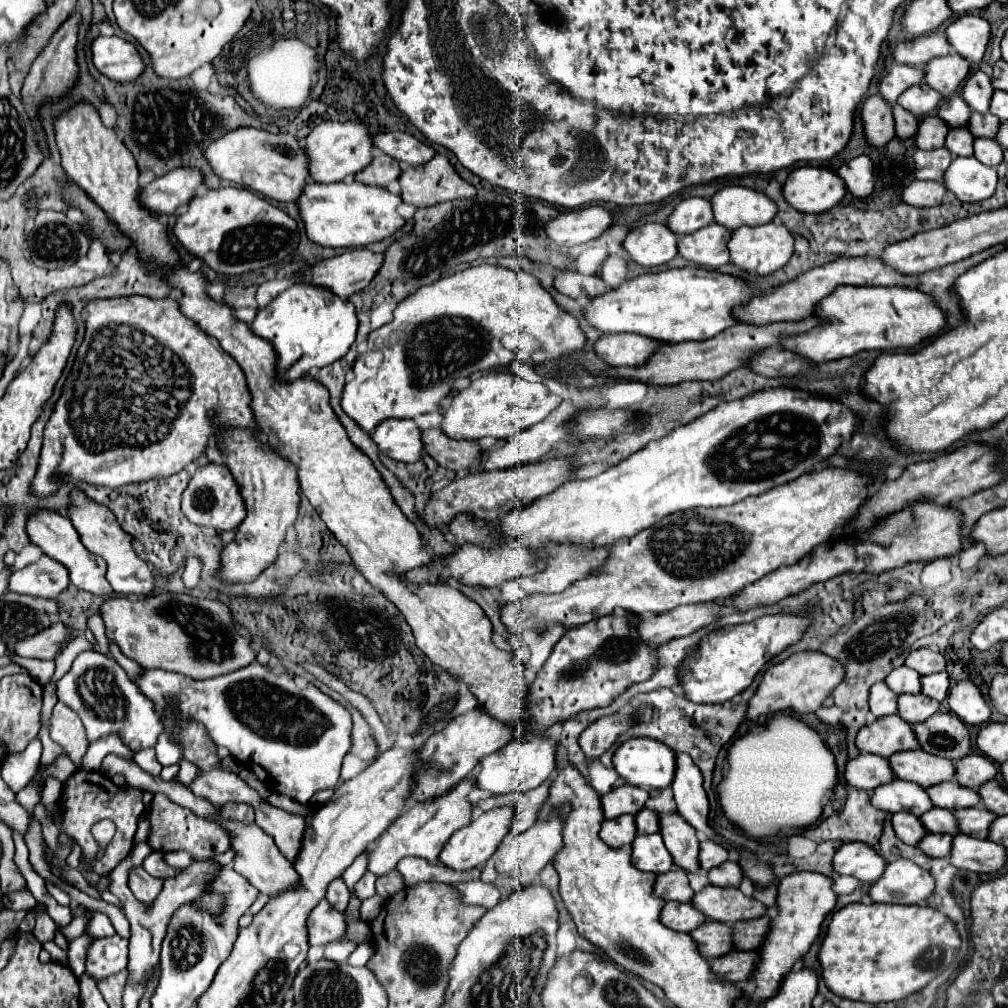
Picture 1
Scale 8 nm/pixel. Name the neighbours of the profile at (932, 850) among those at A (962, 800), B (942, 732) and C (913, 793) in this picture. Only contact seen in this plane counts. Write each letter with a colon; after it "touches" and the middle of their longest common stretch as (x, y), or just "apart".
A: apart
B: apart
C: apart

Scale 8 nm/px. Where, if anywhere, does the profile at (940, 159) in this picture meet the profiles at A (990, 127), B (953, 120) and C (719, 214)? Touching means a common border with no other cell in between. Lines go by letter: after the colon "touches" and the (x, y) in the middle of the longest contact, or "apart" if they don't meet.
A: apart
B: apart
C: apart

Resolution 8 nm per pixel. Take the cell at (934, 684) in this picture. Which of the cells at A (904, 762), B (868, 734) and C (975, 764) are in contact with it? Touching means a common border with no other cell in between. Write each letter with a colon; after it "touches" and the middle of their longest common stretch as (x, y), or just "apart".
A: apart
B: apart
C: apart

